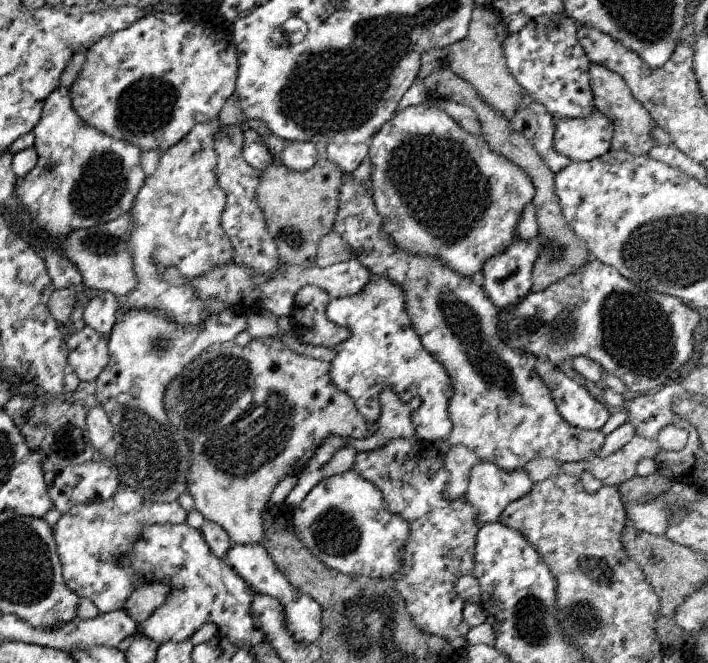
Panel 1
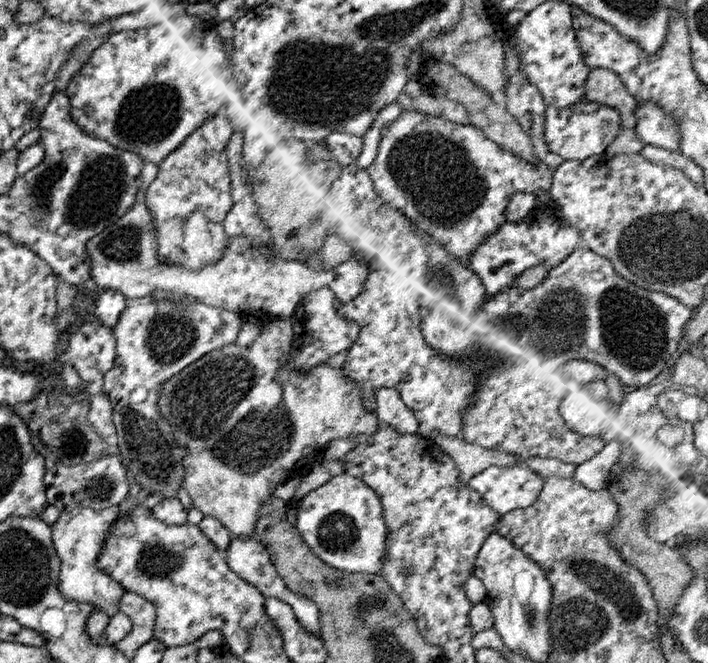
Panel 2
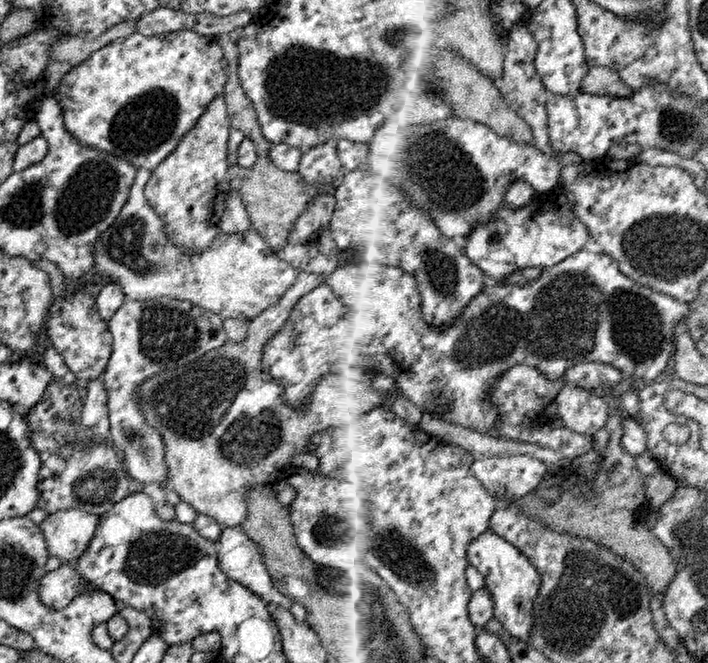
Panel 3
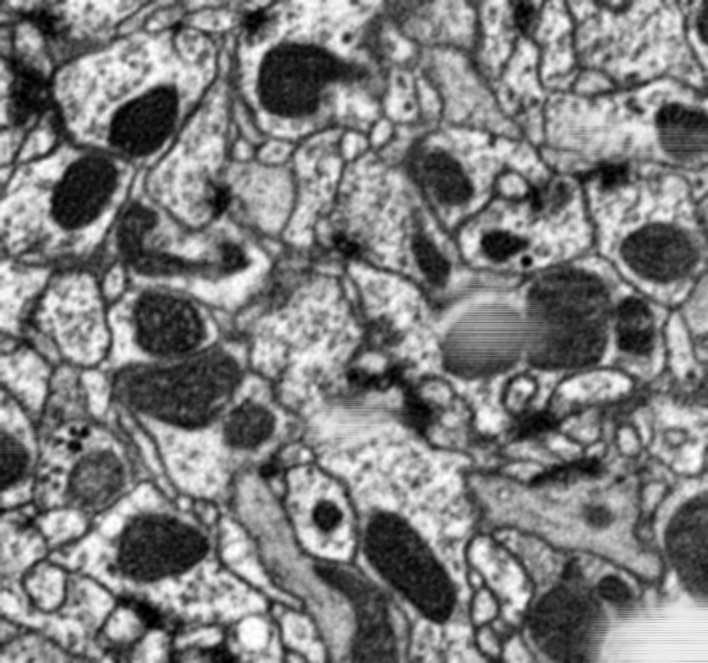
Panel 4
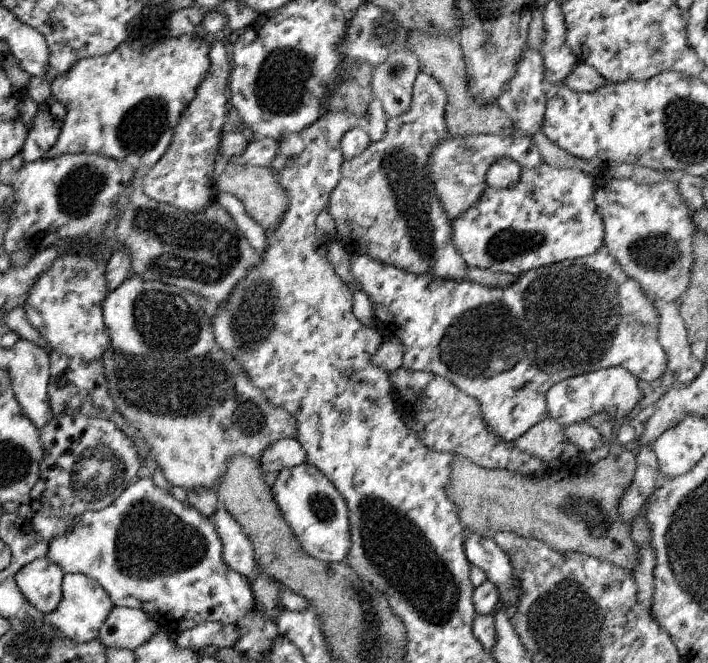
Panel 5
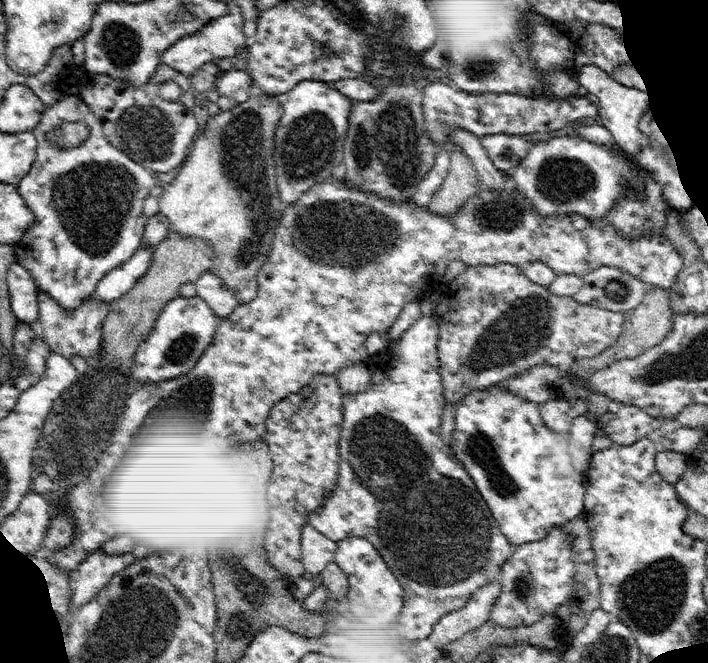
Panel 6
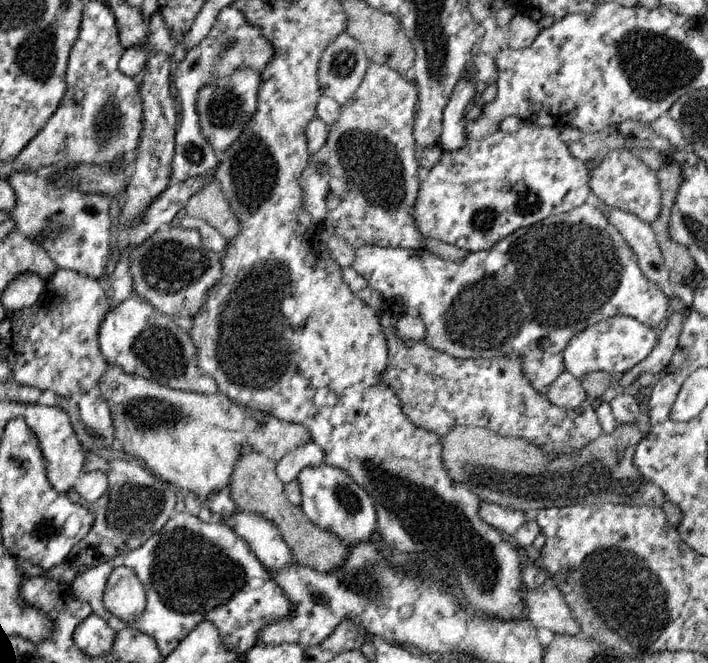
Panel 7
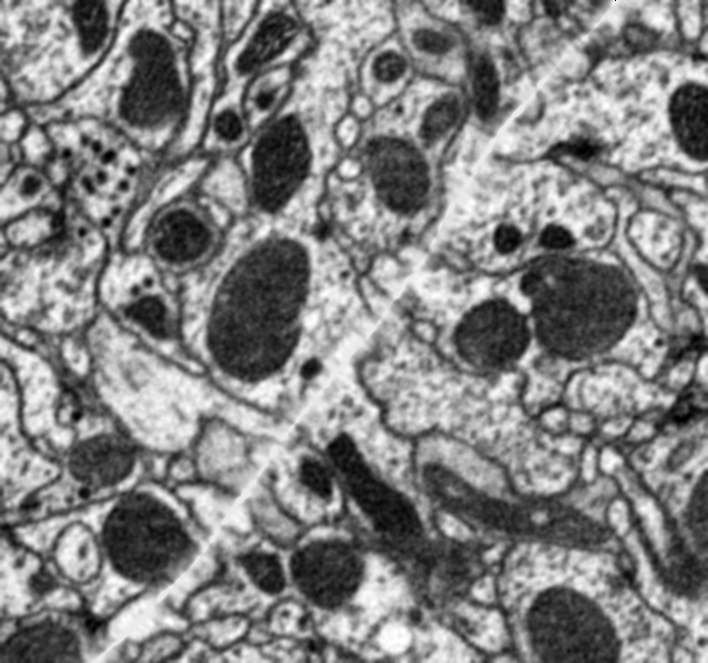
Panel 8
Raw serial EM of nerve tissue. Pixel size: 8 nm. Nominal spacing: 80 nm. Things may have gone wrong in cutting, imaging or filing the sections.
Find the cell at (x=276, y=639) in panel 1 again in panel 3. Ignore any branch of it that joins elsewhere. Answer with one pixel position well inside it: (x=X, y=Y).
(x=300, y=645)

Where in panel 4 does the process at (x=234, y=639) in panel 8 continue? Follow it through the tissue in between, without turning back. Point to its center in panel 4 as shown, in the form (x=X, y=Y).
(x=211, y=637)

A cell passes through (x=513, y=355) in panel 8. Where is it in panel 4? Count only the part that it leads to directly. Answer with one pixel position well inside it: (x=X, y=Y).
(x=579, y=316)

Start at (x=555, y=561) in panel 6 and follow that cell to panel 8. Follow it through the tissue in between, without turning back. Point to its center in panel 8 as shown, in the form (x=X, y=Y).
(x=659, y=239)

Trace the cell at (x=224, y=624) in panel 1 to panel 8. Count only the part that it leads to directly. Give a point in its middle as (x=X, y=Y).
(x=149, y=540)

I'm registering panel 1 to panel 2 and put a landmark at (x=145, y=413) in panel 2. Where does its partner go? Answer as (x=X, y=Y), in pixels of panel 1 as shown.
(x=141, y=410)

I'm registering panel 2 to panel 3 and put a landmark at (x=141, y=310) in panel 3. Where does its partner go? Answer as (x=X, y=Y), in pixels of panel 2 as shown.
(x=146, y=307)

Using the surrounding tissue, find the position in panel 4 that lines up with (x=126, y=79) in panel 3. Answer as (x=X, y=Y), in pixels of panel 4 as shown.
(x=127, y=73)

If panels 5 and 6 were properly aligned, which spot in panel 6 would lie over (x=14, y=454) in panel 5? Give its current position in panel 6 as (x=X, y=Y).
(x=132, y=47)

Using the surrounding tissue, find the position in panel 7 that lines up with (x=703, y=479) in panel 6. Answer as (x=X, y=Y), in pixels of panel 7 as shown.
(x=543, y=3)

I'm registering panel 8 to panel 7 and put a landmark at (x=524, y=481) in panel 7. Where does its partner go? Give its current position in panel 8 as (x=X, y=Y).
(x=496, y=506)

